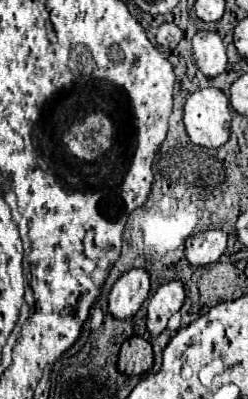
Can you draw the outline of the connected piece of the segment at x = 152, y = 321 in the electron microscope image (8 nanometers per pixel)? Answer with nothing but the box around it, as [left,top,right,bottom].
[147,280,185,336]

